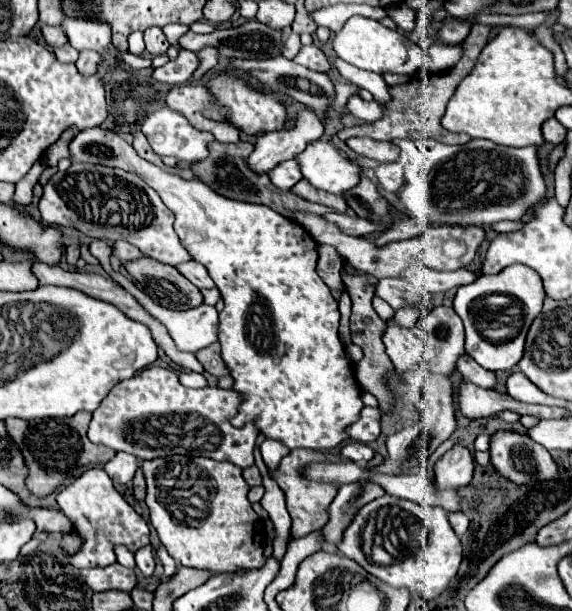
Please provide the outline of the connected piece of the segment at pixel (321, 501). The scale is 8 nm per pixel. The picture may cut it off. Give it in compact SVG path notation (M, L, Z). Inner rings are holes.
M295 449L291 451L279 465L277 471L271 471L271 477L277 481L277 485L283 489L285 493L285 501L287 501L287 511L291 515L291 537L293 539L301 539L305 535L309 535L311 531L317 531L319 527L323 527L323 523L327 523L327 507L331 505L331 499L335 499L337 495L337 487L329 485L329 483L315 483L315 481L307 481L303 479L303 475L299 473L303 465L313 463L313 461L341 461L341 457L337 455L329 455L329 453L319 453L319 451L307 451L307 449Z

